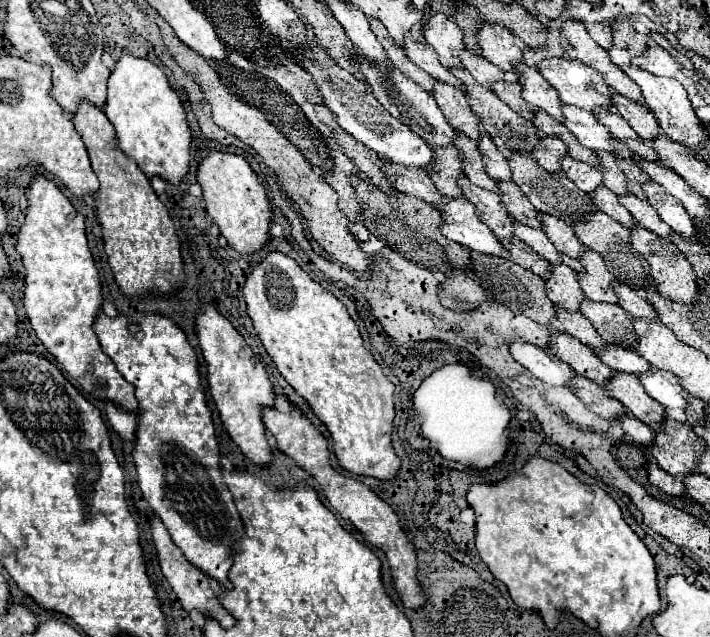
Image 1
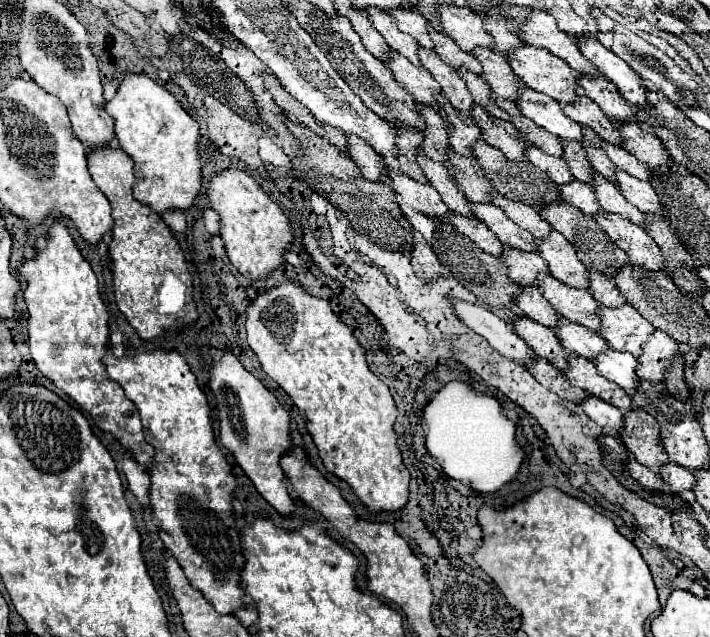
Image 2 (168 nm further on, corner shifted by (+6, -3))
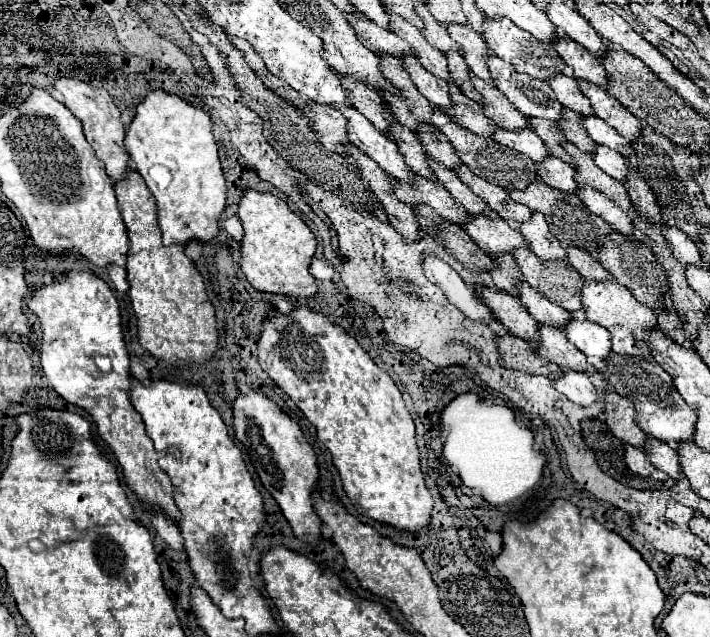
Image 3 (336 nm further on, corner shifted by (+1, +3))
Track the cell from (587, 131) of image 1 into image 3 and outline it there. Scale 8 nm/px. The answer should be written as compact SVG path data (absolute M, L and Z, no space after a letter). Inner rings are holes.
M489 55L485 61L493 85L513 103L517 111L527 117L541 117L551 121L561 119L563 105L557 101L553 89L547 83L533 79L531 75L517 73L511 63L499 59L497 55Z

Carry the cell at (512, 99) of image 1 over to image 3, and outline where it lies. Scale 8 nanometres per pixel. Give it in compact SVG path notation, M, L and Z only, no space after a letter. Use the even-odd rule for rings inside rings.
M451 49L451 51L443 53L443 55L445 55L445 59L447 59L447 69L449 69L451 77L453 77L453 83L455 83L469 99L479 101L479 93L477 93L475 87L471 85L469 67L465 65L465 59L463 59L455 49Z

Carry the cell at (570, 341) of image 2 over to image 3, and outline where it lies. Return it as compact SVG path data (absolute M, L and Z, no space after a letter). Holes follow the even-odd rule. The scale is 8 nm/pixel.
M519 279L515 285L517 285L519 301L523 303L523 307L531 313L531 317L537 323L547 323L547 325L553 325L553 327L567 325L567 321L571 319L569 311L547 301L543 295L539 295L535 289L531 289L525 279Z

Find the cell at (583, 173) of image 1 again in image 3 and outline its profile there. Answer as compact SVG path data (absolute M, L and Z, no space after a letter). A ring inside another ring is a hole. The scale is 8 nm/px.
M497 127L491 137L493 137L493 141L497 141L497 143L501 145L515 149L519 151L519 153L529 155L533 161L543 161L545 157L549 157L547 147L545 147L545 145L539 141L539 137L537 137L533 131L529 131L529 129L509 131L509 129Z

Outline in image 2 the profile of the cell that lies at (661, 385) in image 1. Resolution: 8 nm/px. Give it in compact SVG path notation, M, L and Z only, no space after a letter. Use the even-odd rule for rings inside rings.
M606 351L596 357L596 367L598 371L620 385L622 389L638 389L638 361L630 353L620 353L620 351Z

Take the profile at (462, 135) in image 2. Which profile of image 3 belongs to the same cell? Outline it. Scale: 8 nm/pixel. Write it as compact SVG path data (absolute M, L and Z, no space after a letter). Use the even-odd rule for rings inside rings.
M411 55L403 59L403 67L407 69L413 85L419 89L419 93L423 97L429 99L431 105L451 107L451 99L449 99L449 91L447 91L447 83L445 81L439 81L439 77L435 77L429 71L425 71L423 65Z

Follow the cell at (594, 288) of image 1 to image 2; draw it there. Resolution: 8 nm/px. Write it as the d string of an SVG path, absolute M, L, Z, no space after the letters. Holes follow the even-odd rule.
M552 231L548 239L540 241L540 255L550 265L550 273L562 283L578 289L588 289L590 273L586 265L578 259L574 245L568 243L562 233Z

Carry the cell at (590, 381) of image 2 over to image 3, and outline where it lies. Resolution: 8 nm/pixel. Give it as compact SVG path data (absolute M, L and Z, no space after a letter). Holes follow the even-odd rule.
M537 325L539 329L539 343L529 343L531 349L535 349L541 357L549 359L551 363L559 365L563 371L595 371L585 355L565 337L563 331L559 331L557 327L551 325Z

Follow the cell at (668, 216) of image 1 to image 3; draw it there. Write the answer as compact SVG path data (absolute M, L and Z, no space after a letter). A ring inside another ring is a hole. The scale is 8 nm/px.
M597 145L595 151L593 151L593 161L599 169L609 173L611 177L615 177L619 181L625 181L627 165L625 165L625 159L617 151L607 149L605 145Z

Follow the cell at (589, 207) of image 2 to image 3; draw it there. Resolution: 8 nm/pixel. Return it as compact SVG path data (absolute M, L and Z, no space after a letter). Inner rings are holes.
M547 157L541 163L537 163L537 175L549 187L555 187L563 193L575 193L575 189L577 189L577 183L573 179L575 169L557 157Z

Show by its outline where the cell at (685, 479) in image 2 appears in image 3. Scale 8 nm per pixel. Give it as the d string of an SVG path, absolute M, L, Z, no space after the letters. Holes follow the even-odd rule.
M647 435L647 443L645 445L651 445L647 457L649 457L653 467L665 471L671 479L677 479L681 475L679 457L677 457L677 451L671 445L667 445L667 443L651 437L651 435Z

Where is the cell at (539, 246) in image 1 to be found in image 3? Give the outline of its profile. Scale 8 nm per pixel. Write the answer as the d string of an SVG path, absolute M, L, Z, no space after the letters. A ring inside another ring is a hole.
M427 157L427 163L431 167L431 171L435 173L435 177L445 185L445 189L451 193L451 197L461 203L469 213L479 213L479 215L493 215L491 209L487 207L485 201L479 201L479 197L465 185L459 181L459 177L455 175L455 171L447 169L445 165L437 163L435 159Z

